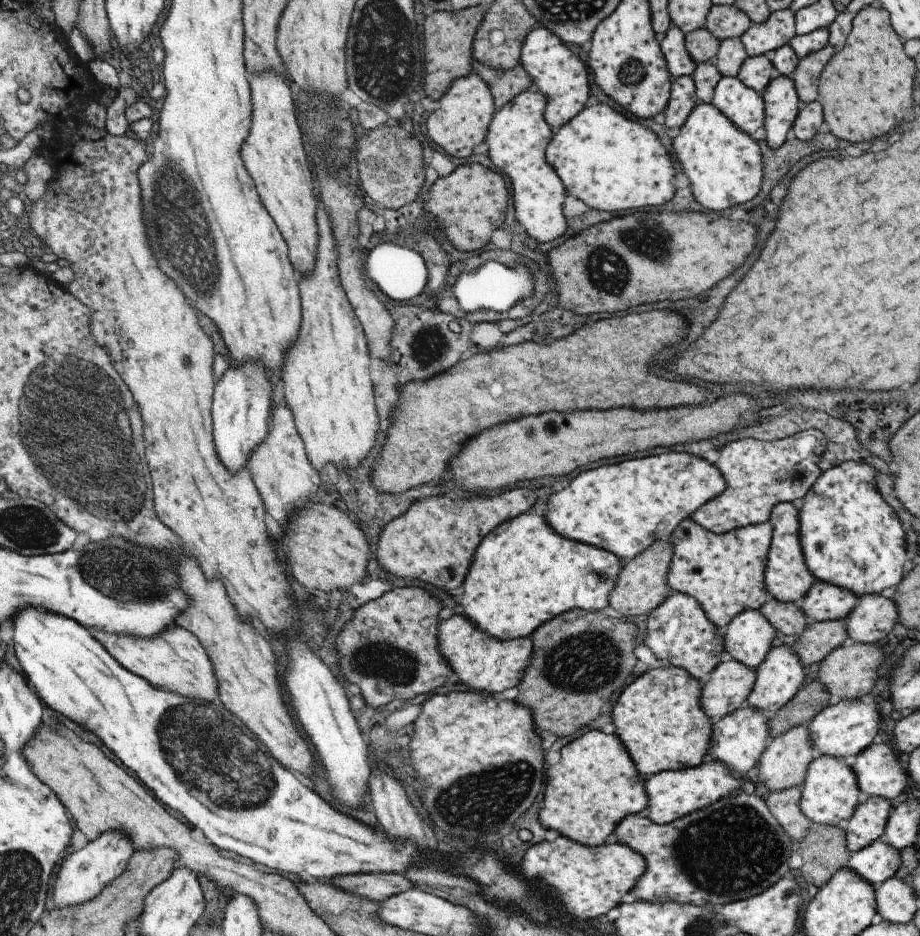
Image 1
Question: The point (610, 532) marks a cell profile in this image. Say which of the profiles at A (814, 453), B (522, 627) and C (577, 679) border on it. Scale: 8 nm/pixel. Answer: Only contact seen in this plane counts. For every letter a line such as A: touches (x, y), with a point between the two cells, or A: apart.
A: touches (717, 494)
B: touches (577, 541)
C: apart

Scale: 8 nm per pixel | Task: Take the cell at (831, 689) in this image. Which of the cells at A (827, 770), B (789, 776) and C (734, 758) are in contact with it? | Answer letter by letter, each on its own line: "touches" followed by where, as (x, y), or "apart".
A: apart
B: apart
C: apart

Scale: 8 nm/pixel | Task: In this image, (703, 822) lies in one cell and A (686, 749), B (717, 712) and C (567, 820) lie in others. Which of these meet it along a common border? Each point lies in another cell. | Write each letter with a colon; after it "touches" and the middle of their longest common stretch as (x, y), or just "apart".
A: apart
B: apart
C: touches (621, 818)

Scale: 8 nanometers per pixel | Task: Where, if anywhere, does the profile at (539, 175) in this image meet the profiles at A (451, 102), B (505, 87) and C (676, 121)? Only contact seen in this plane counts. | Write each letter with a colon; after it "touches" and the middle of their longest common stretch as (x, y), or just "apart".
A: touches (487, 125)
B: touches (513, 96)
C: apart

